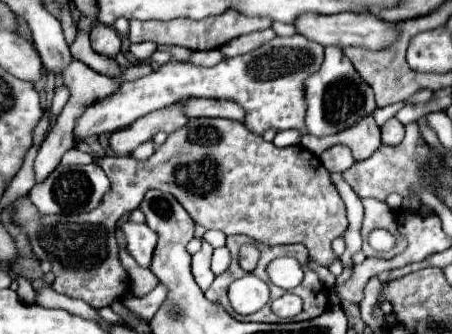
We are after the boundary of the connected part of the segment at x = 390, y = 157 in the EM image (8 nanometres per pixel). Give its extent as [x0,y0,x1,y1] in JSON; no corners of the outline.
[342,123,434,201]

